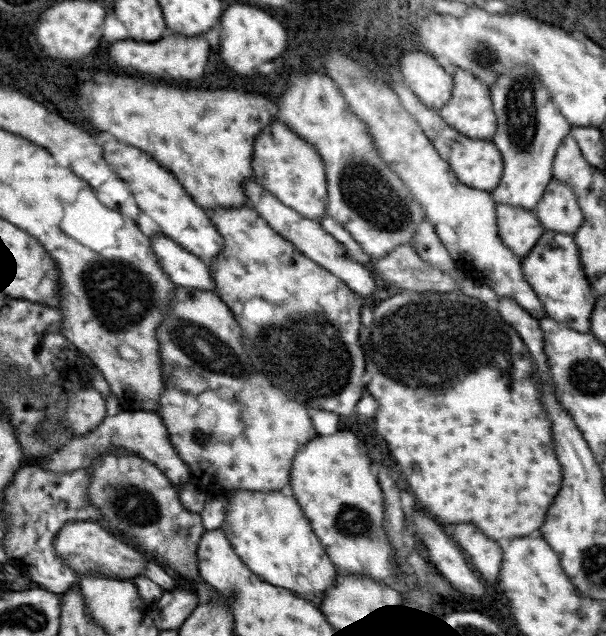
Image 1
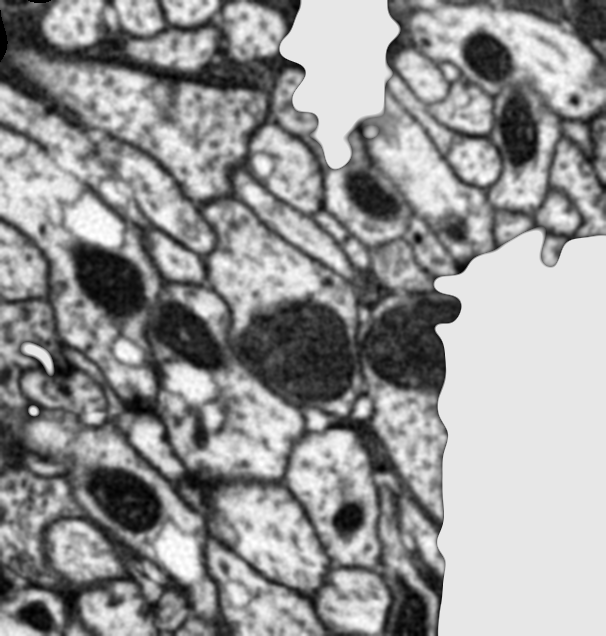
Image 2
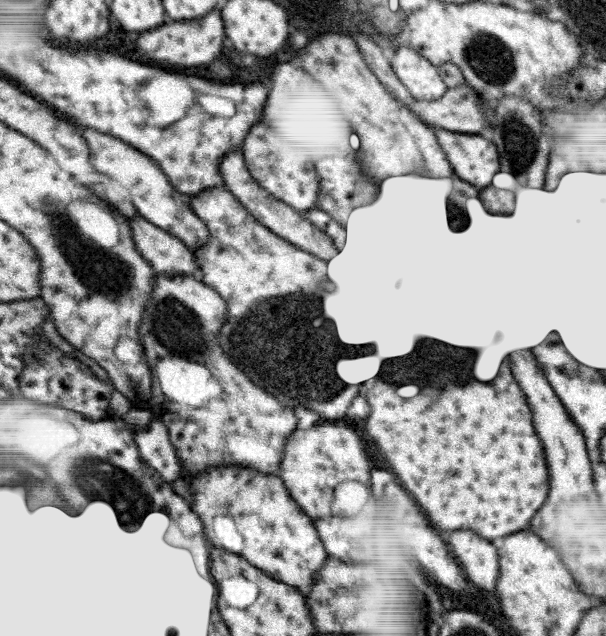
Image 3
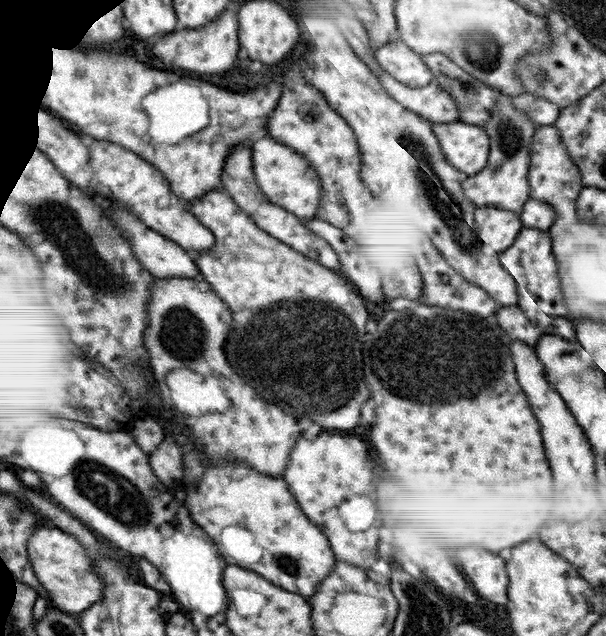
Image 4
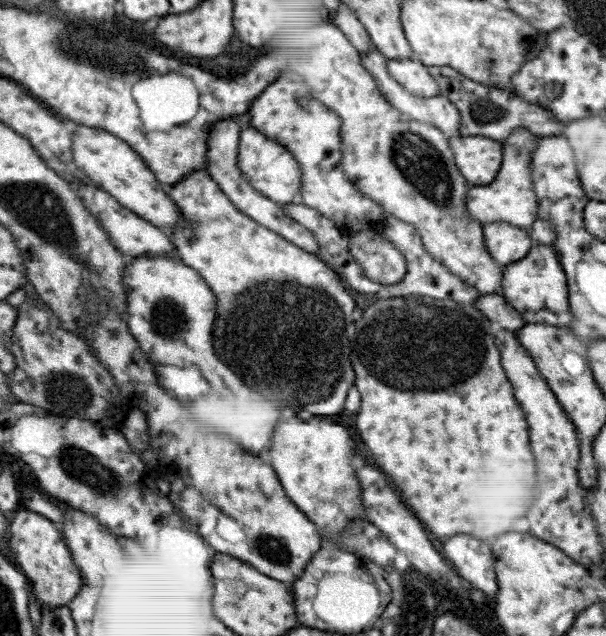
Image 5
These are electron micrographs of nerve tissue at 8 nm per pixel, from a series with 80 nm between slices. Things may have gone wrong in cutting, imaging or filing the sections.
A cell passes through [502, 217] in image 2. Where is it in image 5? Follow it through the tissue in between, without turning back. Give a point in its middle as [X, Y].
[505, 243]

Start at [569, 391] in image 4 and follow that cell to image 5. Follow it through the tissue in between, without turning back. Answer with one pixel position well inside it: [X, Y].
[561, 359]

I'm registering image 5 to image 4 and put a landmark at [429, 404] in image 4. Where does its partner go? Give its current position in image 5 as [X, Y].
[418, 392]

